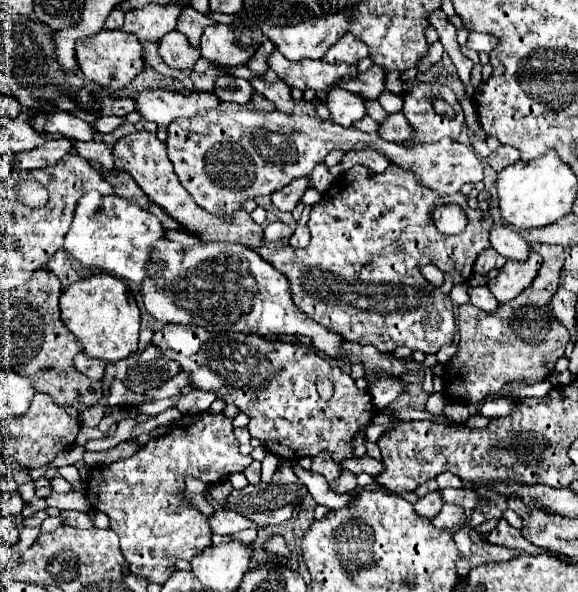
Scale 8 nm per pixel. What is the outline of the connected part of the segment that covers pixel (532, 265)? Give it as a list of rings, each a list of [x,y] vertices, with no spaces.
[[[531,250],[527,260],[519,262],[519,260],[509,260],[497,274],[497,280],[491,280],[489,282],[489,288],[493,292],[493,296],[499,300],[499,302],[507,302],[511,298],[515,298],[523,288],[527,288],[537,270],[541,266],[541,256]]]

